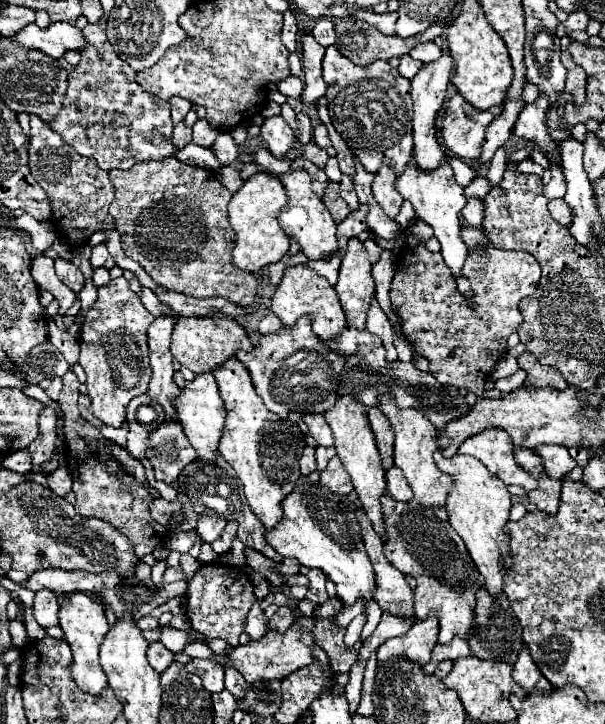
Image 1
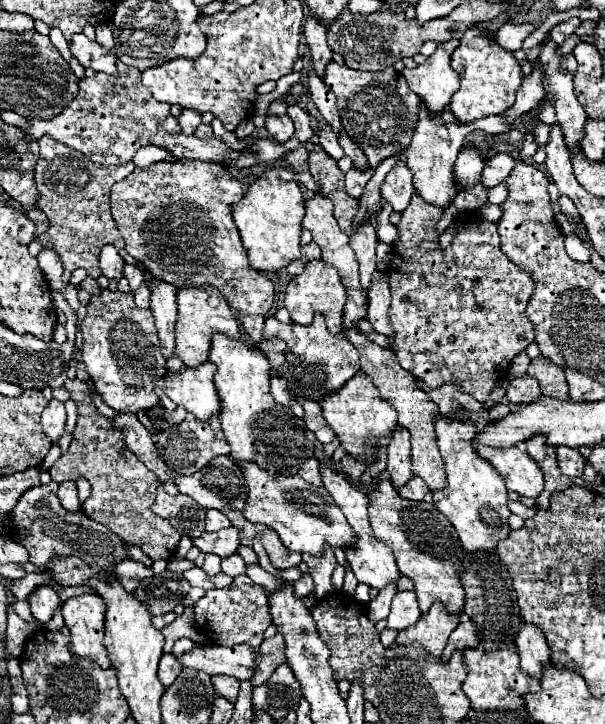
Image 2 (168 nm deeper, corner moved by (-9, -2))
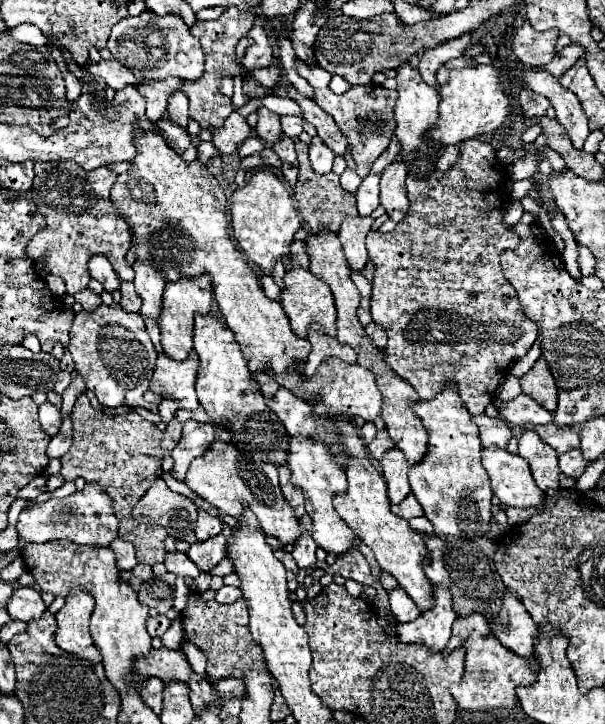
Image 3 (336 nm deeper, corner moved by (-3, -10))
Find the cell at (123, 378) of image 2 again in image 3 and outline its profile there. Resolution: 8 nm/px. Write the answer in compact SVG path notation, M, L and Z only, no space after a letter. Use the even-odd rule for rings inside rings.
M102 304L94 312L78 312L70 328L70 352L86 388L96 394L102 406L148 406L142 396L148 390L158 354L140 314L124 312L120 304Z

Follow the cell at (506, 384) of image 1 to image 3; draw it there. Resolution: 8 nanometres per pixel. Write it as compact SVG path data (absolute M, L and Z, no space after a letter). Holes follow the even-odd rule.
M520 394L508 402L502 402L502 406L498 406L498 412L500 412L500 418L512 426L524 426L526 422L548 424L554 420L554 416L546 408L542 408L536 400L532 400L526 394Z

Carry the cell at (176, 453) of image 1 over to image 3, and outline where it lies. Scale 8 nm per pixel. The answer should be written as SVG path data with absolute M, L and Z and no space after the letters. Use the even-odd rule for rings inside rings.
M188 420L184 424L182 438L180 438L178 446L170 452L170 456L174 458L172 476L176 480L184 480L186 478L186 468L190 466L190 462L194 458L202 456L204 452L208 452L210 444L214 444L218 440L218 434L220 434L220 428L216 424Z

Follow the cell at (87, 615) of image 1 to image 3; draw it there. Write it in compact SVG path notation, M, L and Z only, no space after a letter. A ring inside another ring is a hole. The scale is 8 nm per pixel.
M72 588L70 594L66 596L66 604L56 614L58 630L54 638L62 650L96 664L100 662L100 654L94 648L88 628L92 610L94 610L94 598L82 588Z

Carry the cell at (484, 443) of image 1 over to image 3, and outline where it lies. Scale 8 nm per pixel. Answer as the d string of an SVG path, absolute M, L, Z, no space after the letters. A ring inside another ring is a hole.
M484 448L482 464L492 480L492 492L504 506L530 508L544 504L544 494L536 488L528 462L500 448Z

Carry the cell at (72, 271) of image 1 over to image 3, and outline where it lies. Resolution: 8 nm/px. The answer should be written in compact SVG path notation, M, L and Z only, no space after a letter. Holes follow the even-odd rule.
M86 288L82 292L76 292L74 298L76 298L76 302L80 302L84 306L84 310L94 310L102 304L102 298L98 294L94 294L90 288Z

